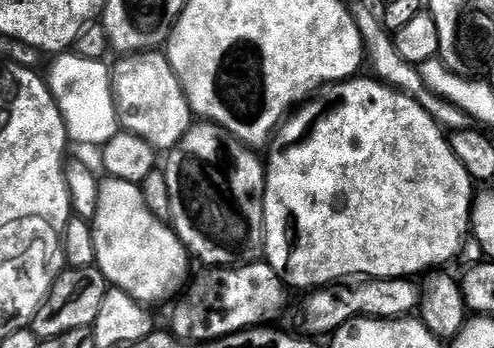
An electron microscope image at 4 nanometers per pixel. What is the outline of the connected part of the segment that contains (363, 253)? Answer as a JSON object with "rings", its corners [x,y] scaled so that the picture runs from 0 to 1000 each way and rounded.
{"rings":[[[715,224],[709,230],[688,230],[680,241],[660,241],[646,264],[638,267],[630,282],[605,302],[577,342],[575,353],[559,371],[547,411],[540,417],[538,480],[534,489],[534,730],[532,744],[547,761],[555,779],[565,787],[567,802],[575,807],[585,830],[615,828],[613,833],[656,833],[666,822],[702,807],[706,799],[751,799],[755,805],[796,805],[798,799],[842,799],[864,776],[881,773],[889,764],[907,764],[907,756],[921,741],[931,724],[931,710],[945,693],[951,678],[951,647],[955,638],[955,578],[960,572],[960,520],[955,503],[943,489],[943,477],[935,477],[935,466],[927,466],[927,454],[919,443],[919,431],[907,414],[907,391],[901,371],[885,356],[883,342],[846,296],[836,276],[824,276],[820,264],[810,264],[802,253],[789,250],[773,230],[747,224],[747,230],[729,230],[731,224]]]}

